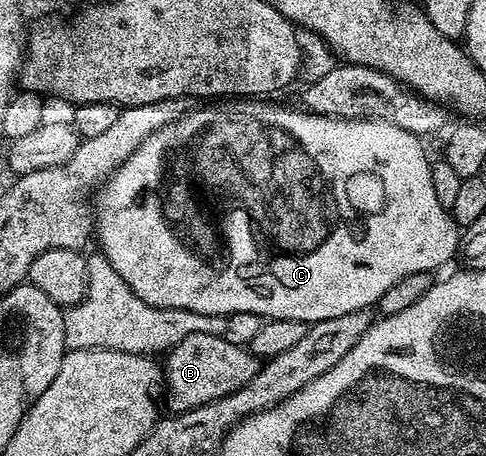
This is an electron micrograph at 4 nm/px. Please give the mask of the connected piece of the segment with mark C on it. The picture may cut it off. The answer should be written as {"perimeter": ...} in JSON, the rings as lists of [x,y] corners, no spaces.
{"perimeter":[[[263,97],[229,98],[197,106],[200,106],[197,110],[195,108],[189,109],[181,114],[180,117],[175,118],[170,124],[166,124],[162,128],[158,128],[150,136],[146,136],[146,140],[142,140],[140,147],[104,181],[100,189],[95,191],[94,194],[94,238],[97,243],[100,241],[99,249],[106,260],[113,265],[114,271],[118,272],[118,276],[142,300],[150,303],[150,305],[157,306],[160,309],[189,309],[190,312],[194,313],[221,316],[227,316],[234,312],[254,312],[268,320],[281,318],[282,320],[298,320],[305,324],[311,324],[322,320],[330,320],[334,316],[349,314],[355,310],[366,310],[375,307],[379,303],[380,297],[386,292],[390,292],[390,288],[394,288],[394,284],[398,280],[402,280],[406,276],[414,276],[414,272],[439,271],[439,266],[446,265],[455,254],[457,257],[458,247],[462,242],[461,231],[452,219],[449,207],[443,206],[438,201],[438,192],[434,192],[432,162],[430,157],[428,158],[427,152],[424,151],[423,144],[420,143],[423,141],[417,135],[406,132],[406,128],[398,128],[394,124],[383,122],[377,118],[327,118],[325,114],[314,114],[303,108],[295,110],[292,106],[279,106],[276,100],[265,100]]]}

